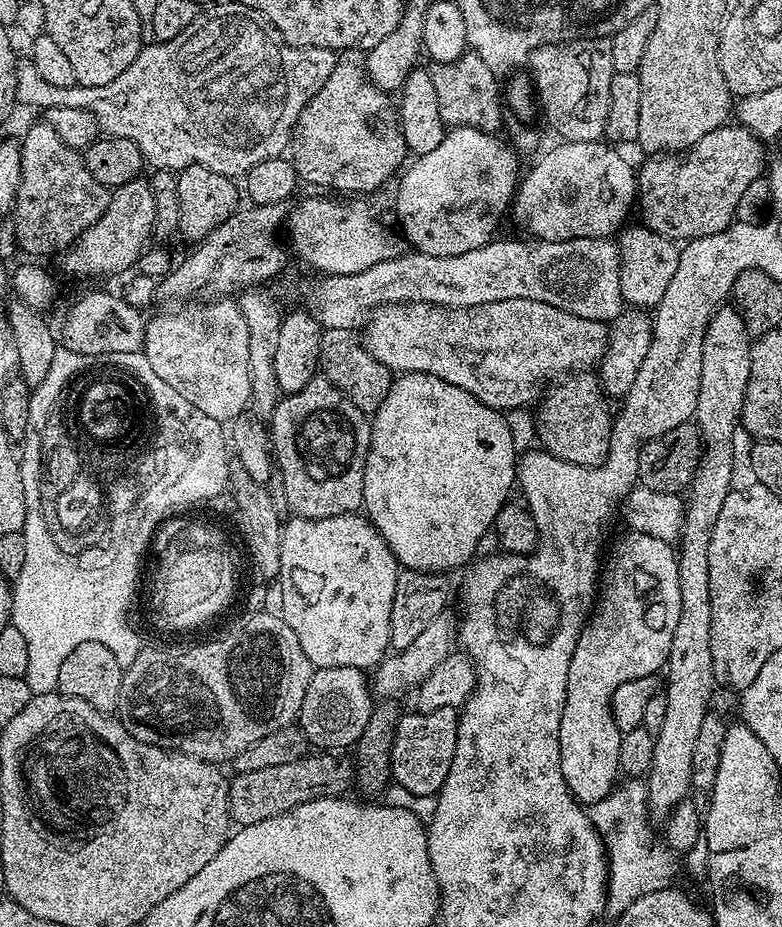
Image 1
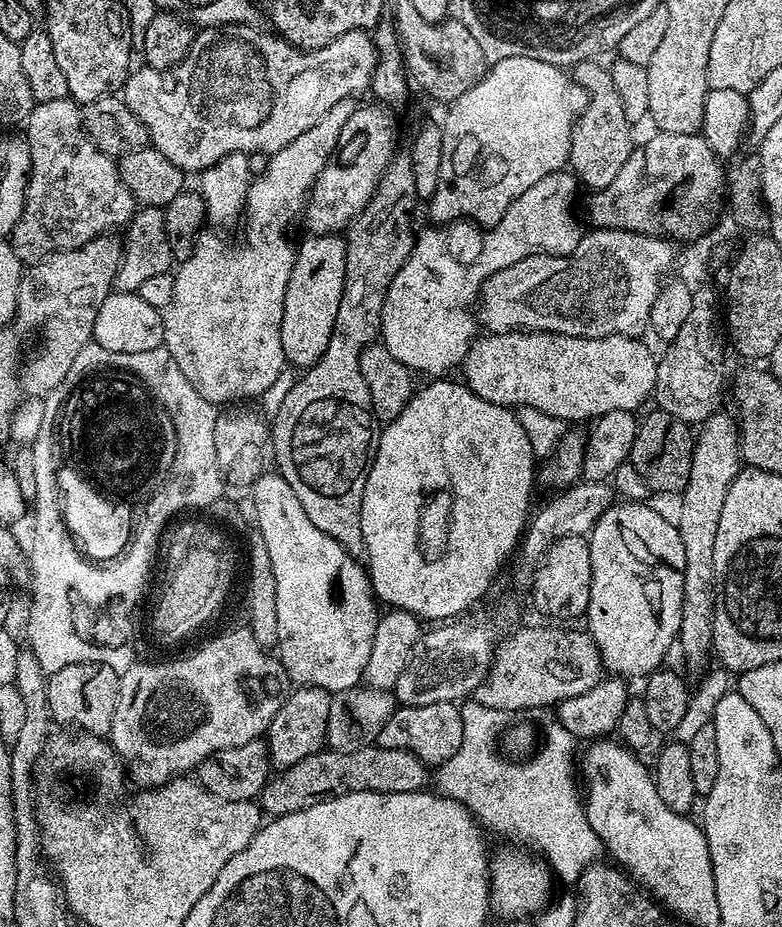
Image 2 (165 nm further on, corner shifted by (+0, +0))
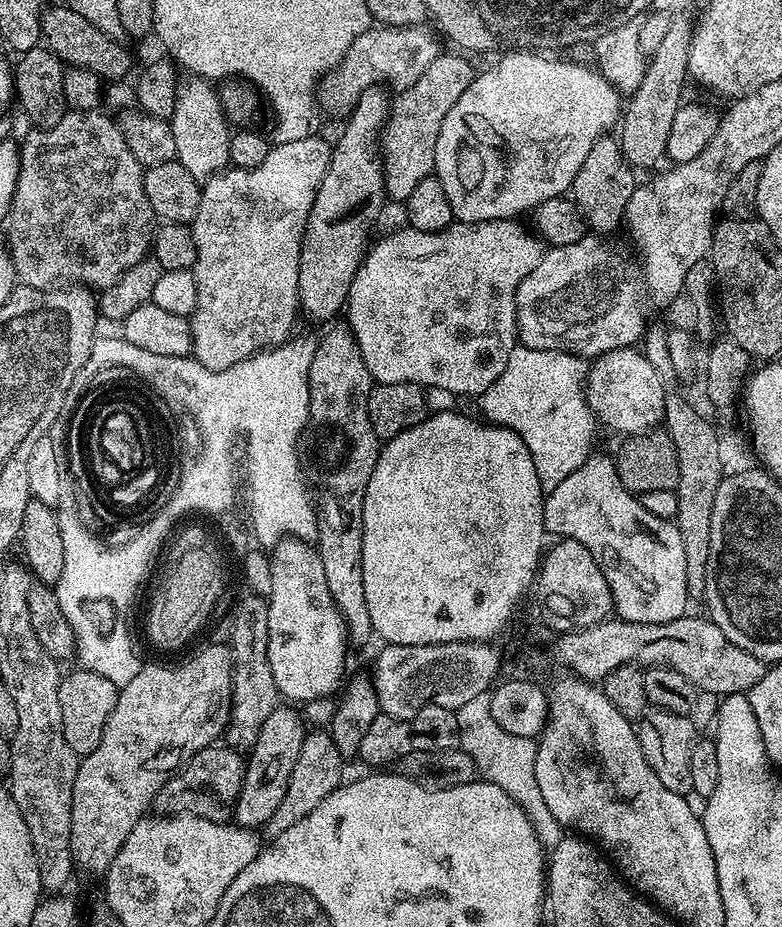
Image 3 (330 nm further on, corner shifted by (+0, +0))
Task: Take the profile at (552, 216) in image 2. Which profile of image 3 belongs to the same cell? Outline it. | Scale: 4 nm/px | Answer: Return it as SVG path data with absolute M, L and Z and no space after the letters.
M516 218L510 220L483 220L480 224L453 222L440 232L435 233L434 240L436 240L436 244L424 244L421 248L420 240L425 239L426 233L411 226L404 226L401 232L392 232L389 236L382 237L377 244L375 241L367 249L364 259L360 262L360 268L354 274L354 282L348 291L348 302L346 305L346 317L348 316L348 320L346 320L346 326L354 334L354 338L358 342L358 350L362 354L362 362L366 362L366 370L372 375L372 379L376 384L418 384L428 390L431 390L431 388L441 388L442 391L453 392L456 396L472 396L472 398L478 398L487 388L494 386L494 382L498 382L498 374L502 374L502 370L506 370L506 362L510 362L510 354L518 347L518 333L516 330L516 295L518 294L518 286L522 282L522 278L526 278L526 274L530 274L530 270L534 270L534 266L538 266L538 262L542 262L546 251L545 241L535 231L529 230L527 232L520 223L521 221Z

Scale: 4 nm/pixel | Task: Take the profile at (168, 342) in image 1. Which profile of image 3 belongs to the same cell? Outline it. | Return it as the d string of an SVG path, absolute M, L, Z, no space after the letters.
M318 134L269 147L266 162L253 168L229 167L203 185L201 205L190 223L196 261L190 269L198 286L198 306L190 317L191 355L210 370L226 370L256 352L285 343L293 335L300 299L298 262L300 243L314 198L330 166L333 145Z

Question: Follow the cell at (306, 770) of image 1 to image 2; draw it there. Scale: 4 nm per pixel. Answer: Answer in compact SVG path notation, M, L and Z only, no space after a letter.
M365 746L353 752L321 750L294 762L294 766L279 769L264 784L258 803L265 817L275 818L306 810L323 800L338 798L355 792L381 792L382 794L406 794L419 792L430 780L429 765L414 754L397 748Z

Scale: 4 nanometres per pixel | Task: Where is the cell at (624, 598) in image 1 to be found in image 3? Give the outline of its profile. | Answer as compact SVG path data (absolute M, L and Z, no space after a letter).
M599 450L593 451L586 463L578 466L578 470L574 470L574 474L568 475L562 482L558 482L558 486L554 486L554 490L546 493L544 498L544 527L551 531L553 528L557 532L555 534L557 537L582 542L582 546L586 546L586 550L590 550L594 562L598 562L598 566L610 586L612 591L612 607L619 619L626 622L657 624L658 622L677 620L679 616L683 616L689 611L690 597L688 587L686 586L686 550L682 550L682 534L678 534L676 525L672 520L663 520L654 514L650 514L650 510L646 510L646 506L642 506L642 502L633 493L628 492L626 486L622 486L622 482L618 478L618 470L611 455L607 456L606 453L599 452Z

